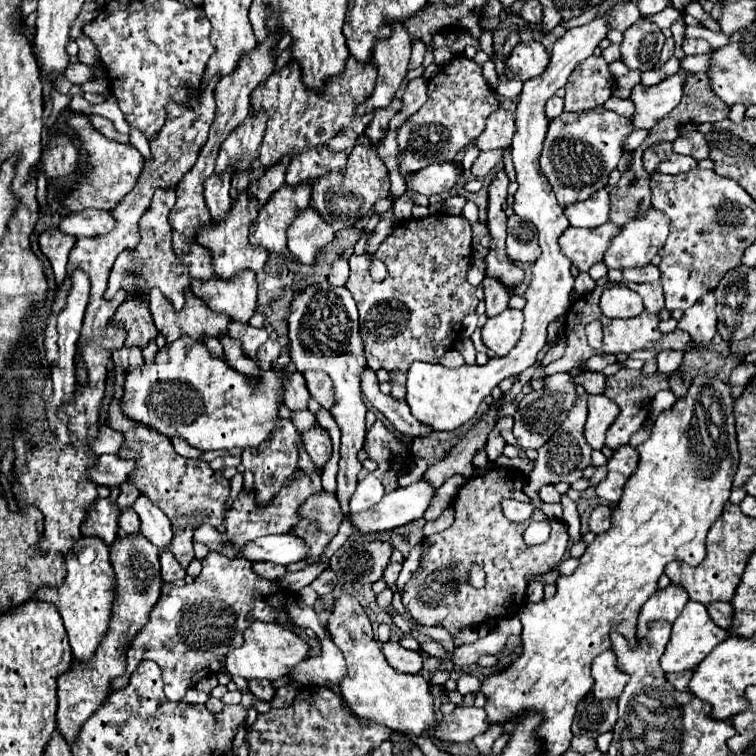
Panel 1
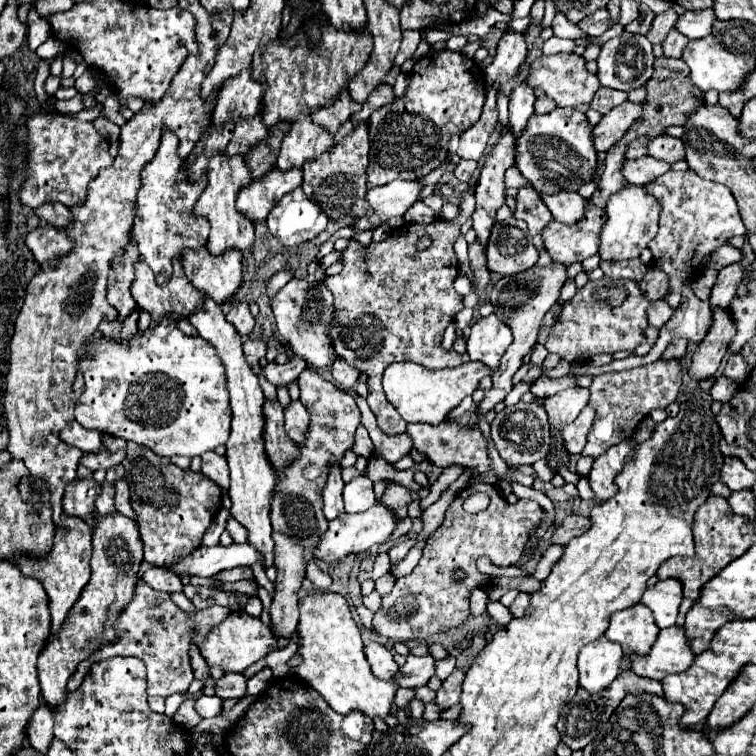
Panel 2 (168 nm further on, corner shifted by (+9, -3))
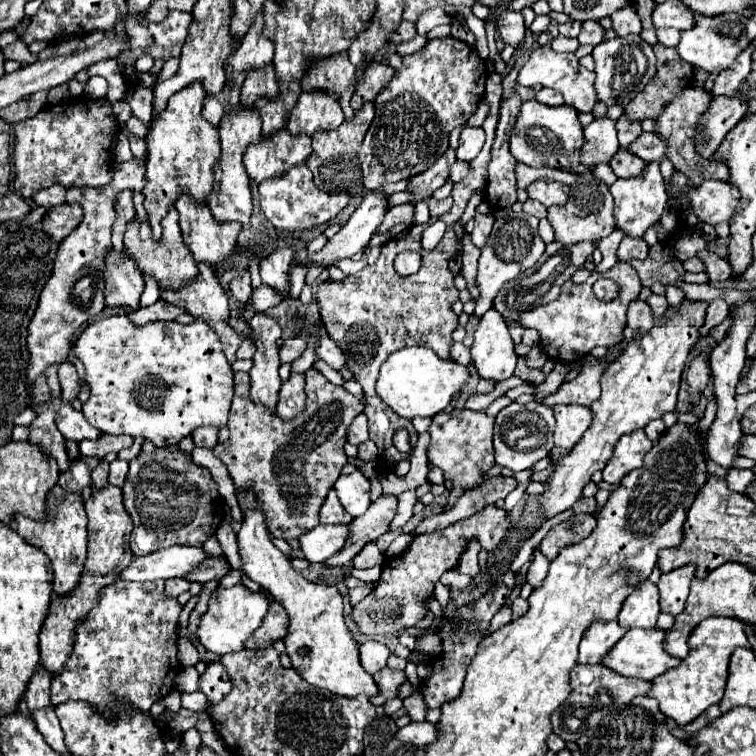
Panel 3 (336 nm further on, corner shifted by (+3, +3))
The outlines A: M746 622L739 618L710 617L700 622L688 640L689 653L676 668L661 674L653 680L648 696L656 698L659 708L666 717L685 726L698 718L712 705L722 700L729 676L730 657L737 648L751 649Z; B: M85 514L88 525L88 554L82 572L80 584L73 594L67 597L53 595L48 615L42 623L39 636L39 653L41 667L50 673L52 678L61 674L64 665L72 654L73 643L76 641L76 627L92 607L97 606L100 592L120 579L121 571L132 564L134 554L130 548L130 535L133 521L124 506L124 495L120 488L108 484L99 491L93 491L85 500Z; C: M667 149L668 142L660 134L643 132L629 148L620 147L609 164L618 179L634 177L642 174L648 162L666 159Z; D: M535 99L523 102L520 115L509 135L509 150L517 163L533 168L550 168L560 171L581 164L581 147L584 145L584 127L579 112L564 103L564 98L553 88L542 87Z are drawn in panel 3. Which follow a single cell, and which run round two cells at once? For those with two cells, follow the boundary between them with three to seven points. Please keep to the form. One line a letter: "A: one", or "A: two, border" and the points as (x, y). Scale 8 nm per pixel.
A: one
B: one
C: two, border (626, 149), (637, 156), (647, 162)
D: two, border (535, 100), (545, 105), (564, 104)

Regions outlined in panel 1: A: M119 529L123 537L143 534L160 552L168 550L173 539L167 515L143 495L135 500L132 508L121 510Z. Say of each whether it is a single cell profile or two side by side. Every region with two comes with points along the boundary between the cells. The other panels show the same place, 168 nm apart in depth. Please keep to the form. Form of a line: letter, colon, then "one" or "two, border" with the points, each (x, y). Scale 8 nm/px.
A: two, border (131, 508), (135, 511), (141, 523), (142, 533)

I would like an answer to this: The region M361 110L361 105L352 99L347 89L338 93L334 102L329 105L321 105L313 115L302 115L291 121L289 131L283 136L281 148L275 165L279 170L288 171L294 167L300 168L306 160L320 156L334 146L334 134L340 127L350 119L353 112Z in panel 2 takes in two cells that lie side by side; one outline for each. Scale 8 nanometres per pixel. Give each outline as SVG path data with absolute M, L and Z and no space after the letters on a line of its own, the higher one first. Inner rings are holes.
M345 89L338 93L334 102L329 105L321 105L311 117L315 124L322 126L334 135L350 119L350 115L359 110L361 110L361 105L352 99Z
M302 115L290 123L275 161L279 170L300 168L306 160L320 156L335 144L334 135L315 124L311 115Z

